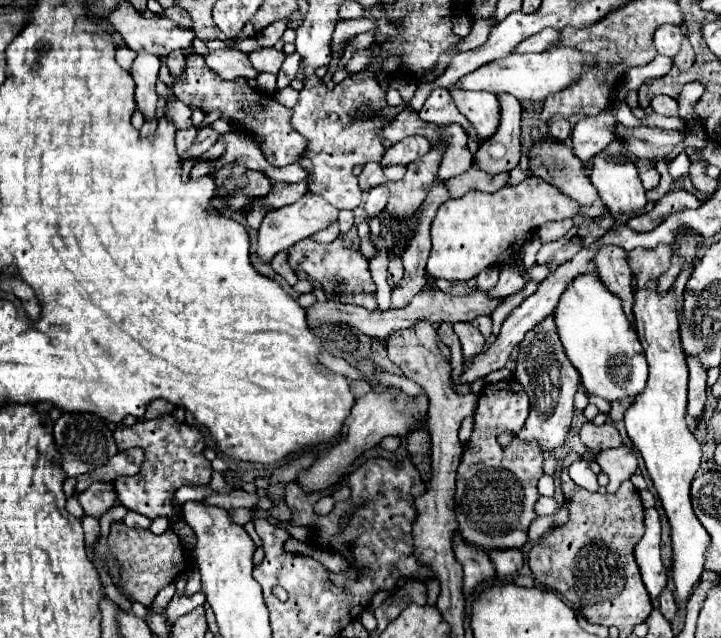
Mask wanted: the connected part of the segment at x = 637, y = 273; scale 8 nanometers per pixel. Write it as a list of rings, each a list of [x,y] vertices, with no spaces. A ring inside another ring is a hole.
[[[659,244],[655,248],[635,248],[627,252],[627,264],[633,272],[633,286],[637,290],[647,288],[649,284],[657,282],[663,272],[669,270],[671,266],[671,256],[673,256],[673,246]]]

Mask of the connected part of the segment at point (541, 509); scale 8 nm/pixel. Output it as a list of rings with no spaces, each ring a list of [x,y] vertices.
[[[541,496],[539,500],[537,500],[537,514],[539,516],[547,516],[547,514],[553,514],[557,508],[559,508],[559,502],[555,500],[555,498],[545,498],[545,496]]]

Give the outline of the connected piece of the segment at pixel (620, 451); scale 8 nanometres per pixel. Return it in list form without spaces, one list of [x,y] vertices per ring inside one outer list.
[[[619,446],[619,448],[609,448],[609,450],[601,450],[597,454],[583,454],[585,460],[595,460],[601,470],[609,476],[609,484],[607,484],[607,492],[613,494],[617,492],[617,488],[629,480],[633,476],[633,472],[637,470],[637,458],[633,454],[633,450],[629,446]]]

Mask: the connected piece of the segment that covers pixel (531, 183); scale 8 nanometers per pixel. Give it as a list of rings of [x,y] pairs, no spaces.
[[[531,176],[515,186],[505,186],[493,194],[471,190],[461,198],[451,198],[441,204],[431,224],[433,248],[427,260],[427,274],[449,282],[471,280],[489,266],[499,266],[507,260],[519,258],[523,244],[527,242],[527,234],[537,232],[545,222],[573,218],[581,212],[591,212],[591,218],[595,218],[603,212],[603,208],[583,208],[537,176]]]

